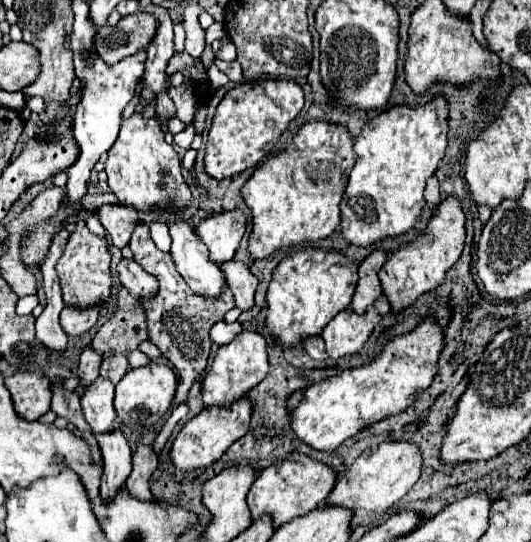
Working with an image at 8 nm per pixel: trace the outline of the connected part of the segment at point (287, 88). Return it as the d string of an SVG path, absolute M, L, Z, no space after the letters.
M260 80L260 82L242 82L236 88L228 90L222 102L216 108L212 118L212 128L208 132L204 166L206 172L216 178L230 178L246 168L256 166L278 142L280 134L292 118L304 106L304 92L294 80Z

